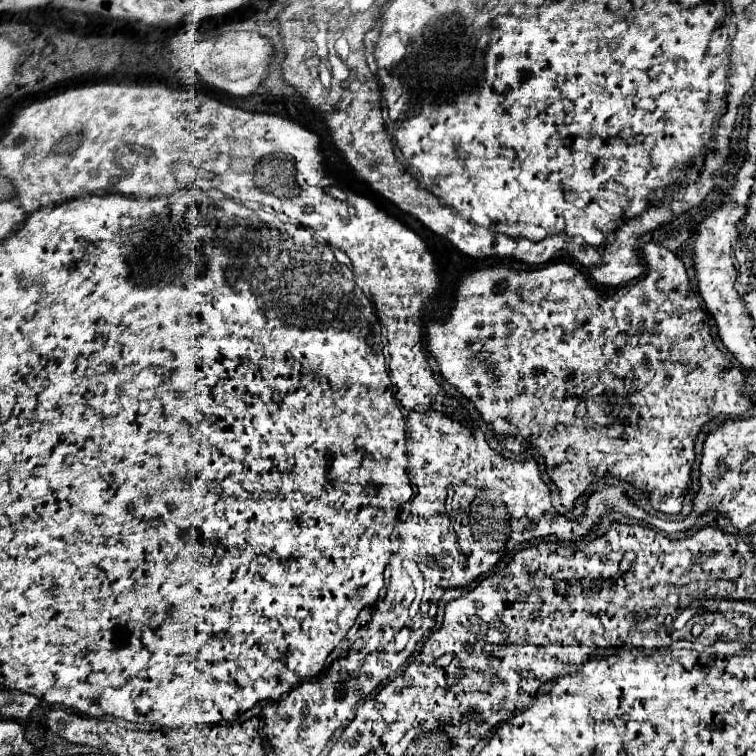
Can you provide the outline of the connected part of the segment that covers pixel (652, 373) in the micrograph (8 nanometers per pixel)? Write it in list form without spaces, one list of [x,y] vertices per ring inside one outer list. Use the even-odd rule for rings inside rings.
[[[645,243],[641,247],[641,251],[643,251],[643,259],[647,263],[645,277],[639,279],[637,283],[625,285],[613,293],[593,289],[589,285],[589,281],[585,279],[585,275],[579,269],[575,269],[573,265],[569,265],[567,261],[557,261],[557,263],[545,265],[545,267],[535,269],[535,271],[515,271],[509,267],[485,267],[479,271],[471,271],[463,277],[463,281],[457,289],[457,299],[455,299],[455,305],[451,309],[451,315],[445,319],[429,319],[427,321],[429,351],[431,351],[431,355],[435,355],[439,369],[441,369],[441,375],[453,387],[457,387],[463,397],[469,397],[475,403],[477,411],[481,413],[481,417],[485,421],[495,421],[497,417],[501,417],[501,419],[507,419],[515,425],[511,439],[507,439],[507,443],[505,443],[507,449],[519,453],[519,451],[523,451],[523,447],[527,447],[527,441],[529,441],[529,445],[541,449],[541,453],[545,457],[547,473],[553,479],[553,483],[559,487],[561,503],[567,509],[573,507],[573,501],[597,477],[615,475],[619,479],[627,479],[627,481],[635,483],[641,489],[647,489],[651,495],[651,507],[665,511],[665,513],[679,513],[681,501],[683,501],[686,489],[691,483],[691,465],[695,461],[693,441],[695,441],[695,435],[699,433],[701,425],[705,425],[707,421],[711,421],[717,415],[741,415],[751,407],[751,401],[747,397],[743,397],[743,391],[741,391],[743,389],[743,369],[739,365],[727,361],[723,351],[717,349],[717,345],[711,337],[709,323],[707,323],[709,315],[707,315],[707,311],[701,309],[703,307],[701,297],[693,291],[683,261],[675,253],[671,253],[669,249],[665,249],[657,243]],[[589,401],[603,405],[609,411],[609,417],[623,425],[623,429],[625,429],[623,437],[609,437],[607,435],[607,429],[611,429],[609,425],[599,427],[587,419],[587,403]],[[619,401],[627,401],[627,405],[631,405],[631,413],[625,415],[623,409],[619,409]]]

